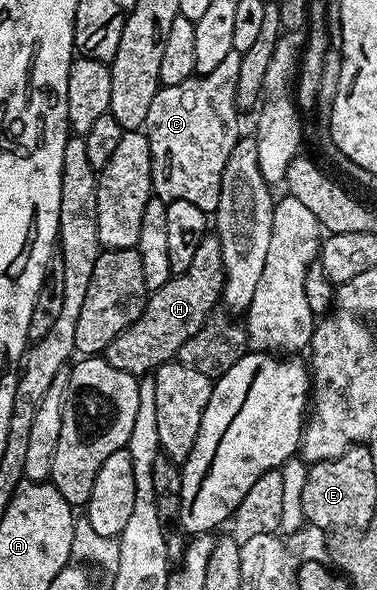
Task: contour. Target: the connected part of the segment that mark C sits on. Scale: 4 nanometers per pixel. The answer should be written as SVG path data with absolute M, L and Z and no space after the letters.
M230 52L221 60L220 66L208 74L190 76L176 86L159 87L152 107L148 109L144 131L150 143L152 154L152 192L157 199L192 202L208 214L217 213L220 202L220 182L224 178L224 166L228 166L228 154L238 145L238 115L240 109L236 102L236 78L240 78L241 52Z

